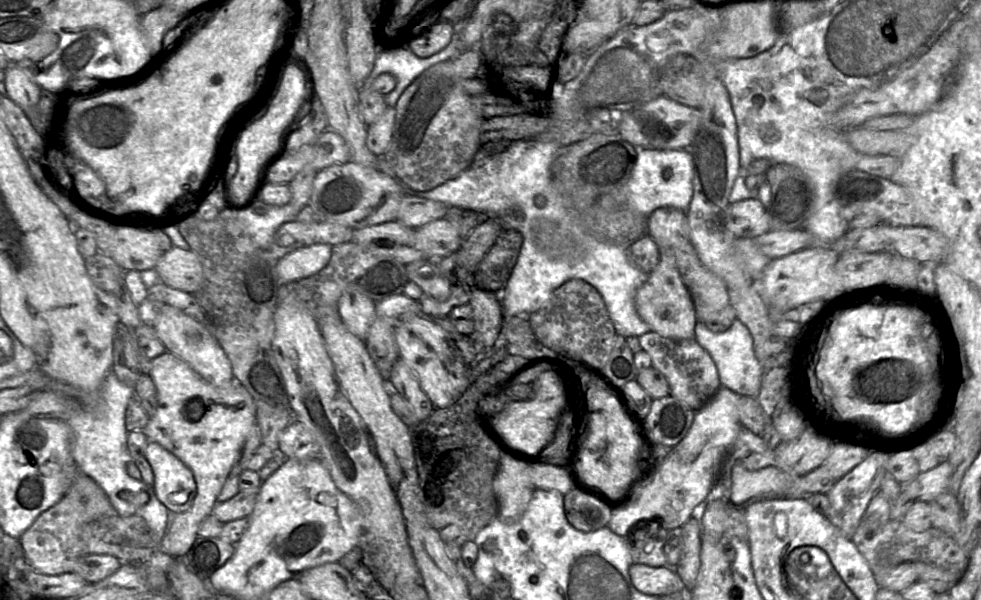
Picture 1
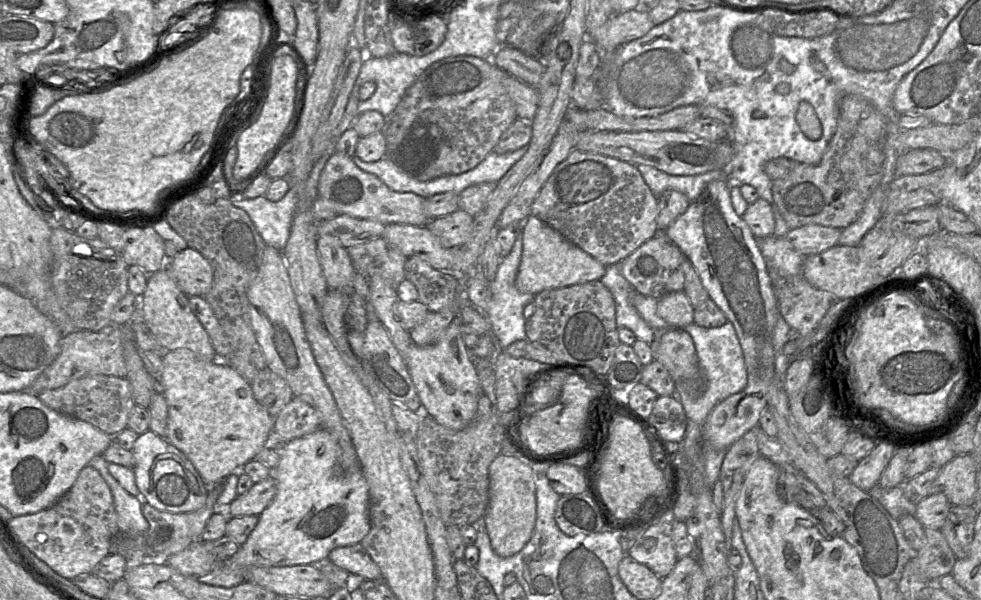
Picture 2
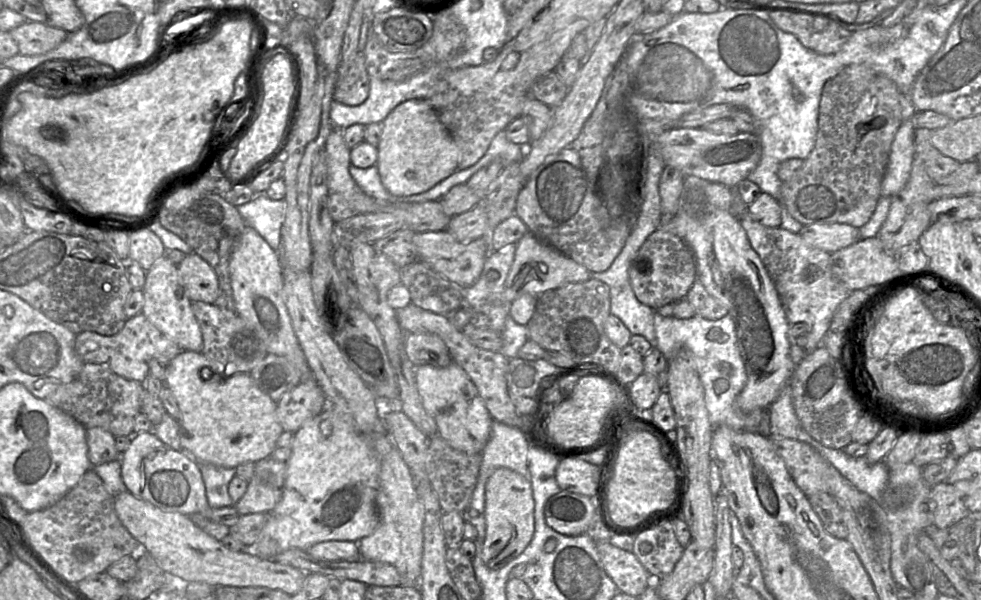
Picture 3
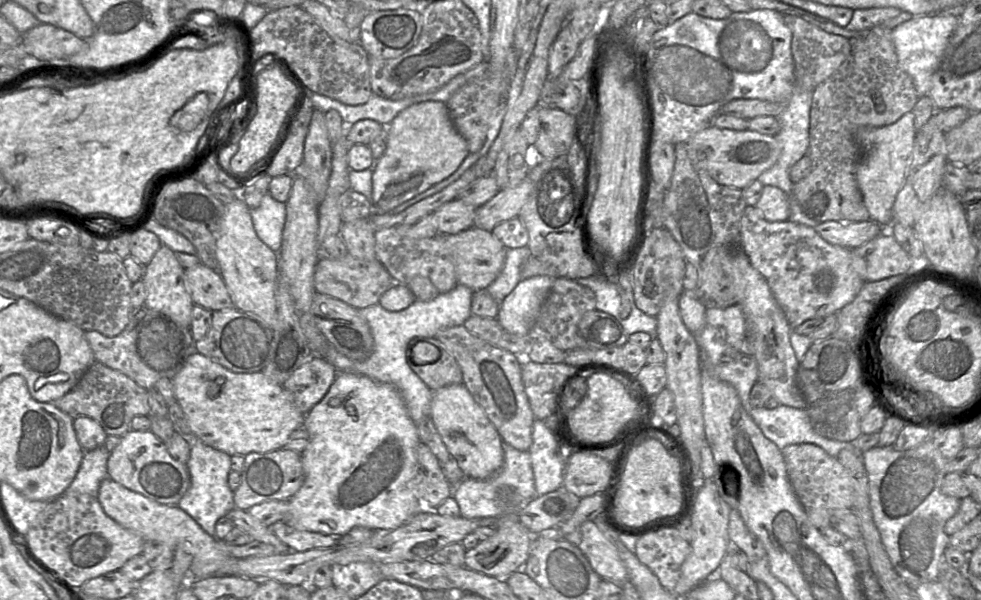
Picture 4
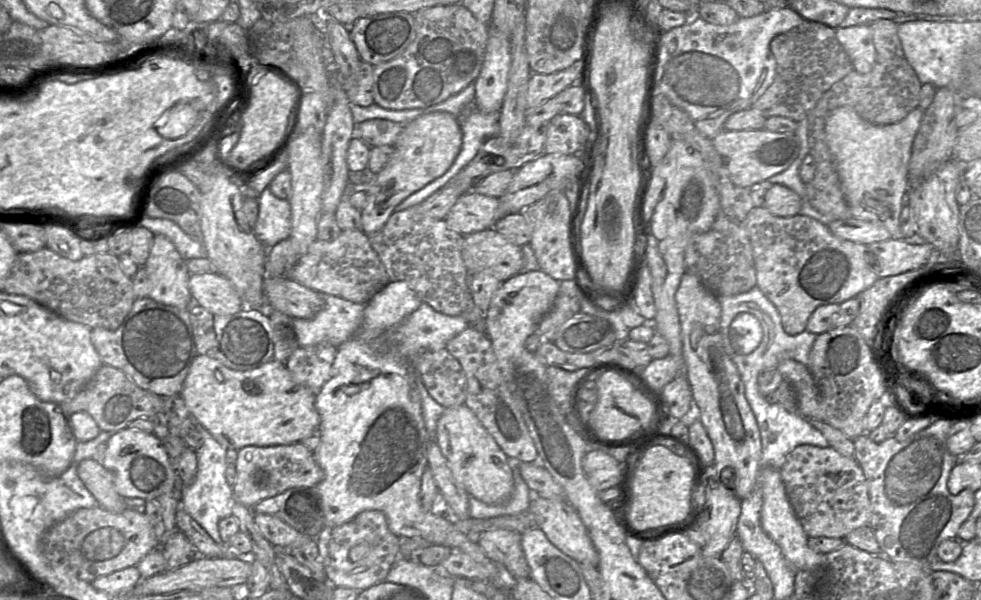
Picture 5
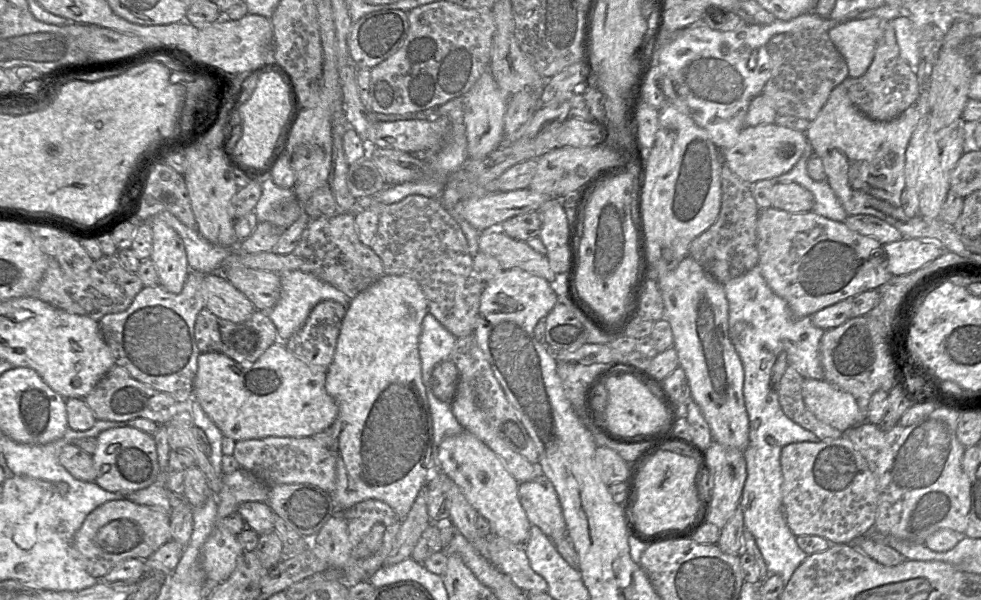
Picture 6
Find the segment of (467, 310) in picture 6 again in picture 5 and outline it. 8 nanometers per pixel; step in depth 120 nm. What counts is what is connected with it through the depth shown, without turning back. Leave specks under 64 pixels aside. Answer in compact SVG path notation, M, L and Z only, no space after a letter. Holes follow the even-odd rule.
M420 204L400 212L393 212L384 226L369 236L371 247L384 265L390 281L406 282L422 302L440 313L449 316L462 316L468 322L469 327L471 324L478 323L484 312L475 305L468 287L469 273L461 255L463 239L463 235L448 228L445 219L434 220L425 216Z

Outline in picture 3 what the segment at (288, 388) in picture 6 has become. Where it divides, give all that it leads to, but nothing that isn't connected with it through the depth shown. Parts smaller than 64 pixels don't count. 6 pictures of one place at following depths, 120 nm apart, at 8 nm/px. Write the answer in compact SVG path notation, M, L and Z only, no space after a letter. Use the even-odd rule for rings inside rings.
M187 350L179 353L167 365L165 386L173 393L180 410L178 423L182 451L198 463L235 469L240 464L256 463L272 454L283 432L277 402L255 384L250 374L226 374L222 364L208 359L202 352Z

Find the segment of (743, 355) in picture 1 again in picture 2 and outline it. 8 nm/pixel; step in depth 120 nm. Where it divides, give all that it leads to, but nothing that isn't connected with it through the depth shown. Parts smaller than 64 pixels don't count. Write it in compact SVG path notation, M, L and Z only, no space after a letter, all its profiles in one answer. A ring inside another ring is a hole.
M730 321L720 327L705 328L694 322L682 328L694 343L698 364L705 378L705 390L701 395L689 393L686 386L679 383L678 400L683 406L687 420L702 425L712 409L727 397L742 391L747 384L747 371L743 352Z

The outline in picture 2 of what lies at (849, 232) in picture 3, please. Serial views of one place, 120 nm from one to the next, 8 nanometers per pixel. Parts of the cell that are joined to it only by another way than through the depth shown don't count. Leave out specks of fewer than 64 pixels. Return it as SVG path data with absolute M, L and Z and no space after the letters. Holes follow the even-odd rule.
M810 224L790 229L784 236L803 256L819 254L838 245L841 229Z

